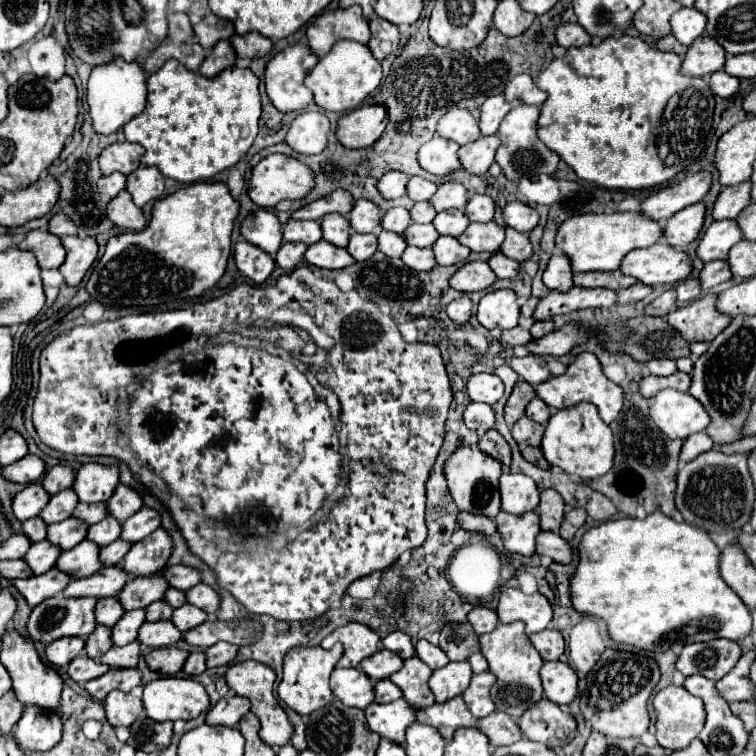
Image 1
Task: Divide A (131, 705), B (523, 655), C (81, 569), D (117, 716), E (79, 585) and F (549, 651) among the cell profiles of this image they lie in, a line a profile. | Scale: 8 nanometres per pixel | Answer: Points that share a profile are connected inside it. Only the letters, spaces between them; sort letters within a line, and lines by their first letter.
A D
B
C
E
F

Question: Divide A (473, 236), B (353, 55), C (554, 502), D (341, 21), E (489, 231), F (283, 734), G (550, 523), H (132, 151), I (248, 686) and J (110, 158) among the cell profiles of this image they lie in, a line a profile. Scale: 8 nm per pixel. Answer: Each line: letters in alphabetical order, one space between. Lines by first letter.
A E
B
C G
D
F I
H J

